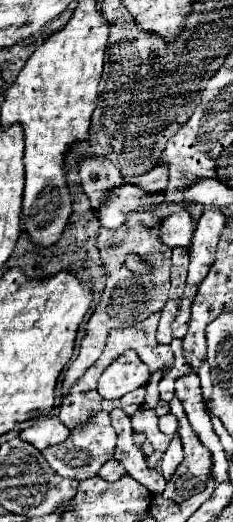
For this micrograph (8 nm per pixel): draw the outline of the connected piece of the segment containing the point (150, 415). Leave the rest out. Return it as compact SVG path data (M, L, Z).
M140 408L132 416L132 428L134 428L134 432L144 434L146 440L154 446L156 452L164 452L166 446L168 446L168 442L170 442L170 438L174 438L177 435L177 433L170 436L162 434L158 430L158 416L150 408Z

